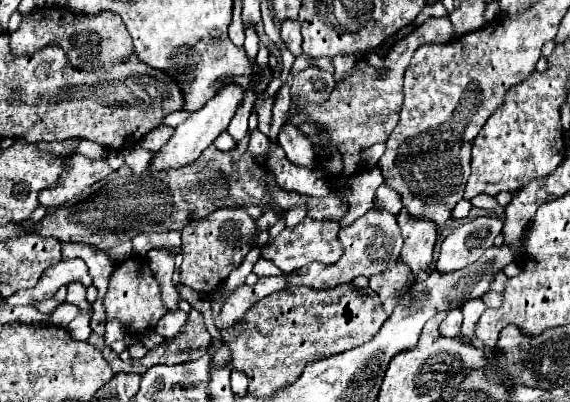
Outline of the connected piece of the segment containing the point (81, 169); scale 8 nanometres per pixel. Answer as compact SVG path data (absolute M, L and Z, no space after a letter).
M73 155L65 163L65 171L59 177L57 187L45 189L39 195L39 203L45 207L57 207L65 201L77 197L93 183L105 179L113 169L105 159L89 159L83 155Z

